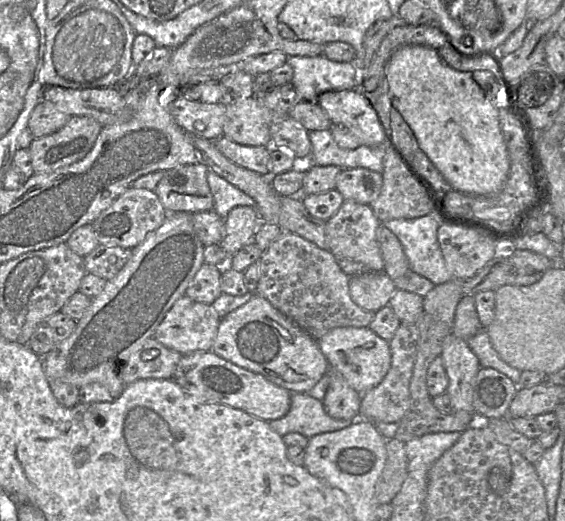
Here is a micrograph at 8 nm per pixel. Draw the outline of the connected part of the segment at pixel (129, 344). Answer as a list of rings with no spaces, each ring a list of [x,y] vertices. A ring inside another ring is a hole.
[[[168,213],[163,224],[148,233],[146,238],[132,249],[124,267],[117,275],[106,281],[99,295],[92,298],[90,306],[77,321],[74,332],[55,349],[41,356],[44,373],[49,382],[59,380],[78,389],[91,383],[98,383],[107,389],[112,398],[118,398],[126,386],[120,377],[123,365],[148,339],[154,338],[154,333],[167,312],[185,295],[188,286],[204,263],[204,248],[195,233],[191,213]]]

